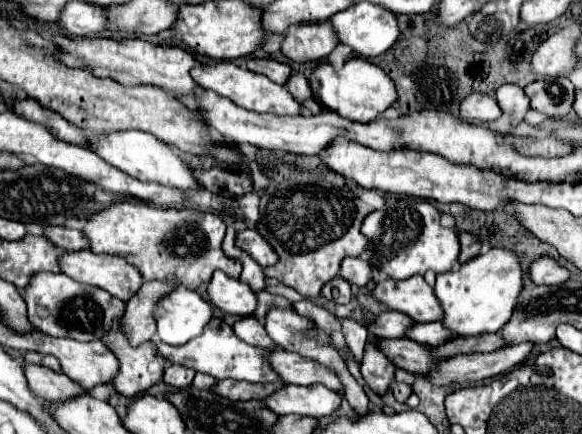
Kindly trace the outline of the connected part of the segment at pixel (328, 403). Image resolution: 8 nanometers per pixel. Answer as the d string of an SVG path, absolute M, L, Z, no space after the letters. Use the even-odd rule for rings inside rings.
M285 385L283 391L275 391L271 399L265 399L267 407L277 415L305 415L305 417L329 417L339 409L343 395L339 391L327 389L323 385Z

